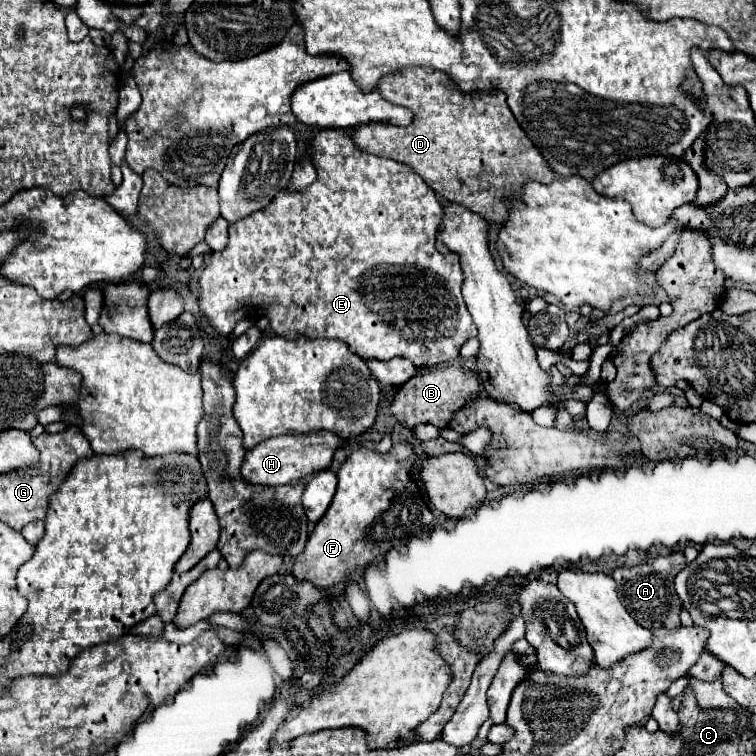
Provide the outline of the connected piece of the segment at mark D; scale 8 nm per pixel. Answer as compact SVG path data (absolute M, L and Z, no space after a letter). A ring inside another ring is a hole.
M404 67L390 75L380 77L376 89L386 99L386 91L390 97L390 103L408 107L414 113L414 121L408 127L394 127L386 123L368 123L358 125L350 131L350 139L356 141L354 145L366 153L388 157L394 161L400 161L408 165L414 173L418 173L428 187L432 187L434 193L438 193L442 199L450 203L458 203L474 213L478 213L484 219L490 219L498 225L502 225L508 217L510 203L504 201L510 195L520 197L522 185L526 181L542 181L550 183L556 179L556 175L548 169L548 163L540 157L532 141L526 137L526 133L516 123L508 103L506 95L500 91L476 91L476 93L464 93L448 75L444 75L438 69L432 67Z

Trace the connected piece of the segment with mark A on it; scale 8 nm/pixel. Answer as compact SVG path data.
M670 553L666 557L656 557L648 563L632 565L632 567L620 567L612 573L614 581L618 583L618 597L622 605L628 609L628 613L646 629L654 631L658 627L676 629L680 625L680 599L674 591L674 577L678 571L686 567L686 559L682 553Z

